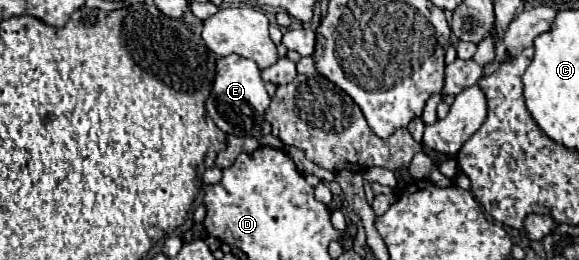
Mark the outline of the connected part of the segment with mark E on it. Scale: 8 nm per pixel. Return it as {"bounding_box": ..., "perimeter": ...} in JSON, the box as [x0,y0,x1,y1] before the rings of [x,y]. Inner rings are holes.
{"bounding_box":[205,54,271,138],"perimeter":[[[237,54],[217,60],[213,90],[205,104],[207,114],[213,118],[217,128],[221,128],[225,134],[231,134],[231,136],[261,138],[263,128],[265,128],[265,110],[269,108],[269,102],[271,102],[271,98],[265,90],[261,70],[257,68],[257,64],[253,60],[241,58]]]}

